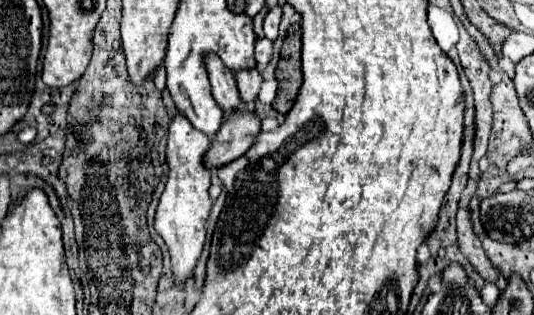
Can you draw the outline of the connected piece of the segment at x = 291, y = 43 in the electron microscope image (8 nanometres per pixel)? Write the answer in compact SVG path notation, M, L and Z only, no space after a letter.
M293 23L287 29L287 37L281 47L281 59L277 65L277 81L279 81L279 91L273 101L273 109L279 113L287 113L295 97L299 93L303 73L301 73L301 27L299 23Z

